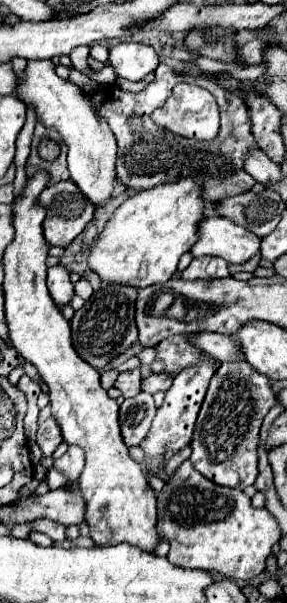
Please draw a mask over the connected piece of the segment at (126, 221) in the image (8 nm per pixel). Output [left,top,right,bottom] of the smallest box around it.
[89,177,205,287]

